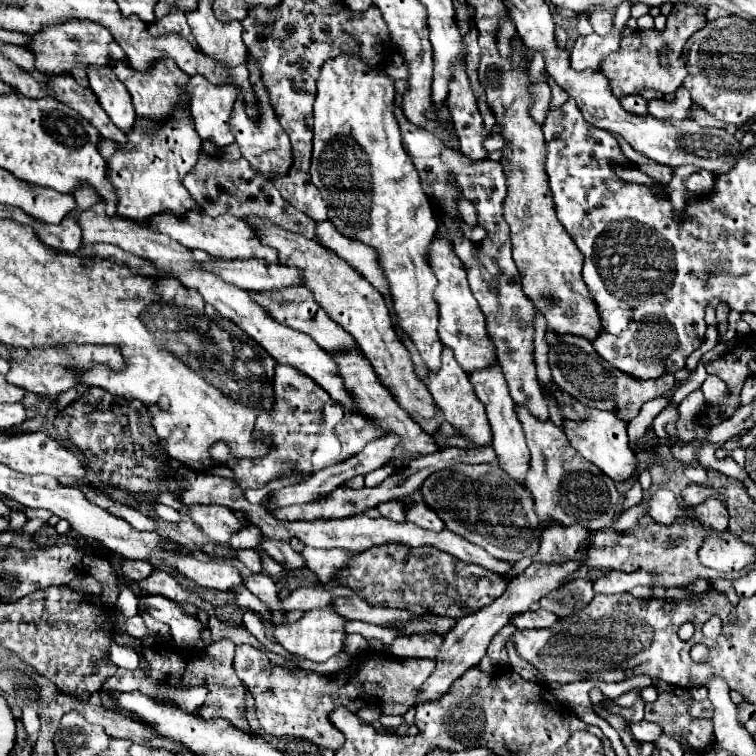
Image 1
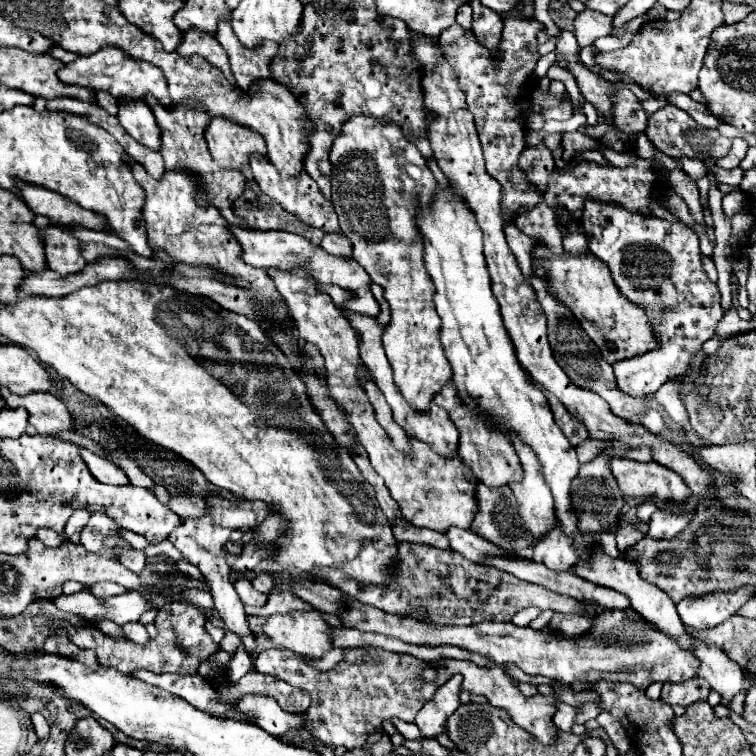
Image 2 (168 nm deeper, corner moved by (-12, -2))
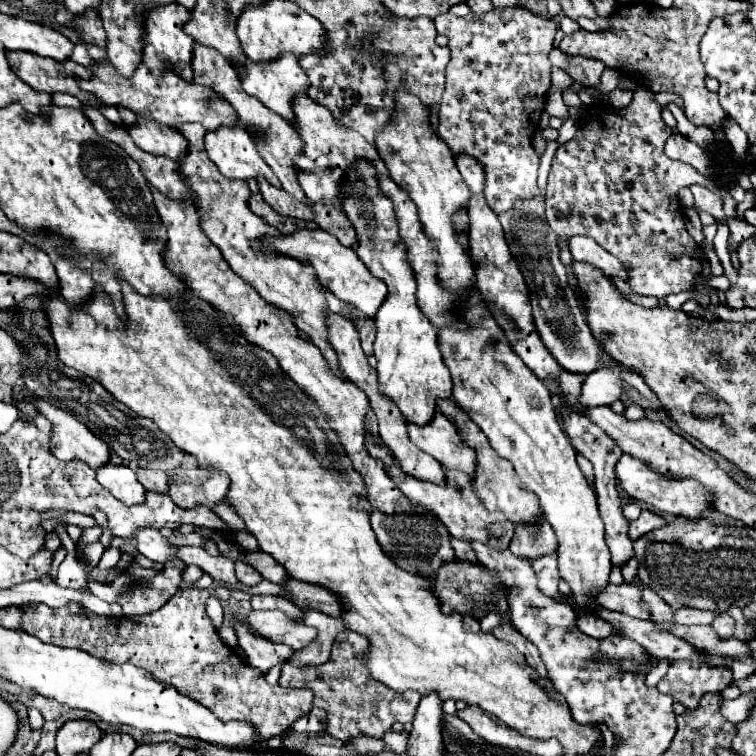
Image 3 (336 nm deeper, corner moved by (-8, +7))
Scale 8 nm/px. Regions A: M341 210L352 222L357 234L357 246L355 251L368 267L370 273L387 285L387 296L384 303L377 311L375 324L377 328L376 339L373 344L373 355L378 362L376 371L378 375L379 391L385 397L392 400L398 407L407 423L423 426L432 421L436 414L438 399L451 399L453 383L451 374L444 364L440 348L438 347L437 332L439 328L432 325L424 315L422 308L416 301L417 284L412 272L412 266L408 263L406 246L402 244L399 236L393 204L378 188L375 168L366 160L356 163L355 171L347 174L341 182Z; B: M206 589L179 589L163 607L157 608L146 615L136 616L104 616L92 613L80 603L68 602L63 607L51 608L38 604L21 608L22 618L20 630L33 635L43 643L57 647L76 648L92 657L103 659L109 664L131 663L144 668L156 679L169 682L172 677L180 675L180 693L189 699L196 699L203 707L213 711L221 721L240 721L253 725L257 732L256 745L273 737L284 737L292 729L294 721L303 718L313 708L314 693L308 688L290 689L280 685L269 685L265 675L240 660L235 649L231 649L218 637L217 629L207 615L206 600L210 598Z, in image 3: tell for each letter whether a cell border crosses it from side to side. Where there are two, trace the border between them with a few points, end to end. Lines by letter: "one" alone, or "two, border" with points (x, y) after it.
A: one
B: one

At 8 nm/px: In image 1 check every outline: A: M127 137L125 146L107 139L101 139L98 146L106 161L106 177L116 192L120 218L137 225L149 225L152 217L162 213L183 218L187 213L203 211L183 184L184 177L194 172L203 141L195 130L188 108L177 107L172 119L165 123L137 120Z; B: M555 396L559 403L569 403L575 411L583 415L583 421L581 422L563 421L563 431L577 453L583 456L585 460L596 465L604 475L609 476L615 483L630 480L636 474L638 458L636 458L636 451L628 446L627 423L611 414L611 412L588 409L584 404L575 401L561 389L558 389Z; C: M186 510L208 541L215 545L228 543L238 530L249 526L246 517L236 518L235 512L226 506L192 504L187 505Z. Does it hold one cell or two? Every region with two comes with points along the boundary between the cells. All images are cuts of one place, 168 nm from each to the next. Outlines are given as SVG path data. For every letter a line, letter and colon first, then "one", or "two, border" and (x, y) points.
A: one
B: one
C: one

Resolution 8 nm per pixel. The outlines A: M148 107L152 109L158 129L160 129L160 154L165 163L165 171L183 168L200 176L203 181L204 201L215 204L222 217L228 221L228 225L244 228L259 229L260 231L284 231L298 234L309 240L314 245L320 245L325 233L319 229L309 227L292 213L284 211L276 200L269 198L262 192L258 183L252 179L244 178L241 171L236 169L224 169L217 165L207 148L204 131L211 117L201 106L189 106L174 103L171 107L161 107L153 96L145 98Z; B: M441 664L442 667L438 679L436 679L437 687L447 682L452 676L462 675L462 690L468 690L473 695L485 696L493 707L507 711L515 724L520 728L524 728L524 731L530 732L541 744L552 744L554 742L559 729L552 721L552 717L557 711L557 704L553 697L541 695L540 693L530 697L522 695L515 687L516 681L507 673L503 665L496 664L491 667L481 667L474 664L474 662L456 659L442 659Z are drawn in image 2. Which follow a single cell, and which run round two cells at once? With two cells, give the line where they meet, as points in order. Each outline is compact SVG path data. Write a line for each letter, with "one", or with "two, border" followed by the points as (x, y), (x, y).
A: two, border (246, 179), (241, 194), (231, 203), (231, 207), (233, 212), (247, 226)
B: one

